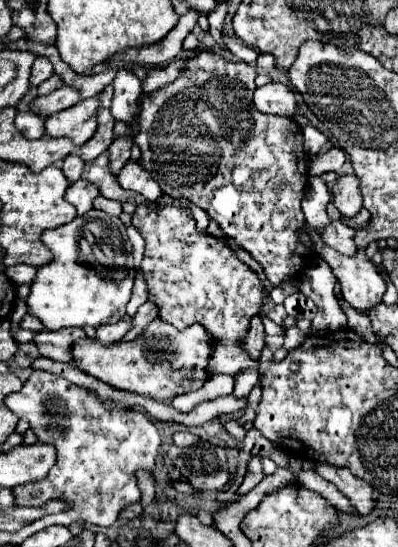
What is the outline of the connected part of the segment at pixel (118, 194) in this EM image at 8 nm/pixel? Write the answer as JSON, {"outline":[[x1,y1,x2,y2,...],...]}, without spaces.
{"outline":[[103,154,103,156,99,156,97,160,87,162,87,164,85,164,83,178,89,180,89,182,93,182,93,184,99,188,101,196,105,196,105,198,119,200,119,202,147,204,147,206,151,206,151,210,159,210,159,204,149,202,149,200,145,200,143,196,139,196,139,194,135,194,135,192,131,192,131,190,119,188,117,178,115,178,115,176,111,174,111,170,109,170,109,154]]}

